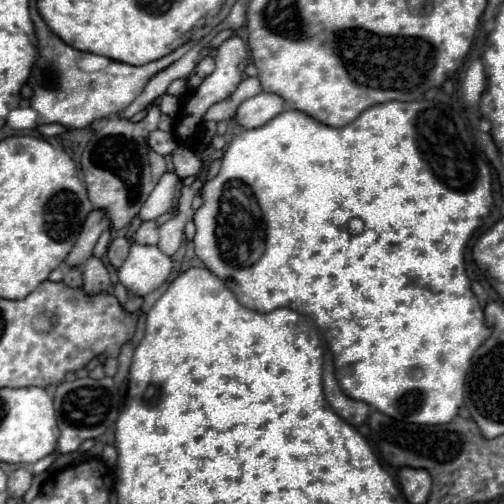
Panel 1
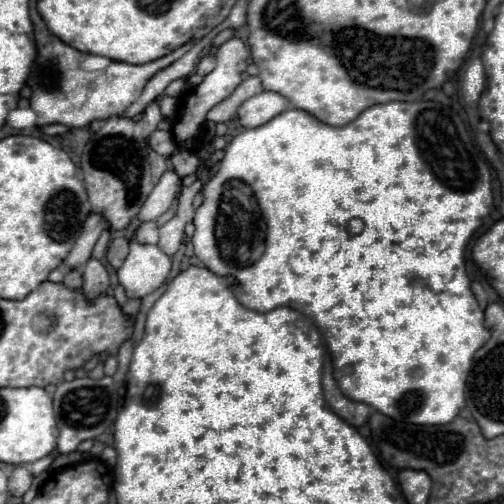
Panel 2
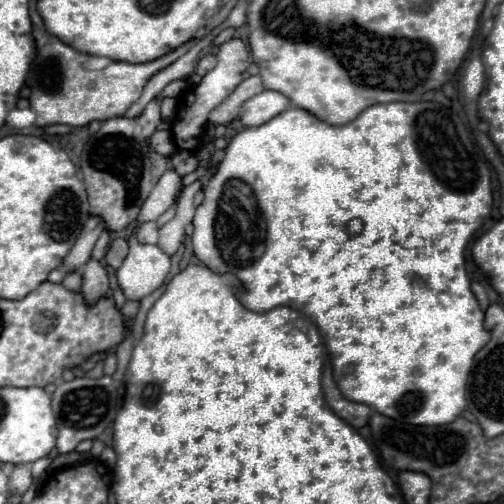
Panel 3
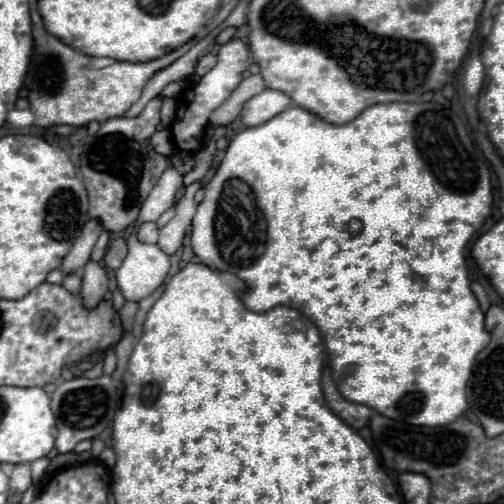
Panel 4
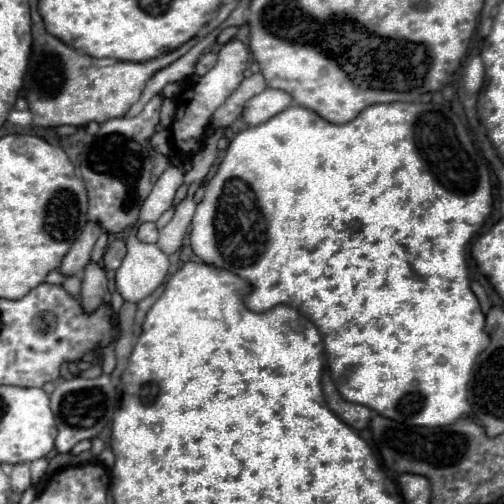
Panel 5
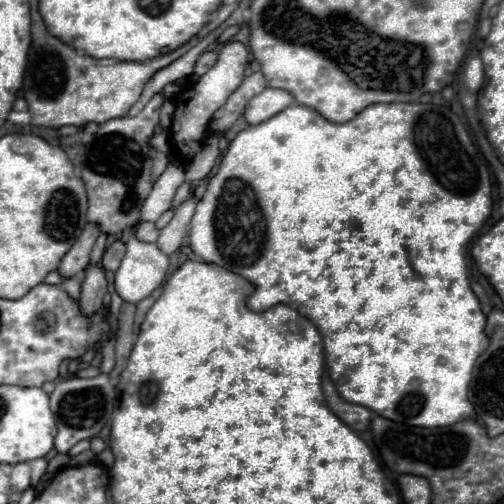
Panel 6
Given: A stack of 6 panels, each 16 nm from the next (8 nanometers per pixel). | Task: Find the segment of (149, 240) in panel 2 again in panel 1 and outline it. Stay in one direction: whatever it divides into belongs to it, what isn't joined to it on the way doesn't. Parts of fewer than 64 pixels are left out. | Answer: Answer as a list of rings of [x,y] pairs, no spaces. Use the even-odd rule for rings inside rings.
[[[142,222],[134,234],[138,244],[158,244],[158,226],[156,222]]]

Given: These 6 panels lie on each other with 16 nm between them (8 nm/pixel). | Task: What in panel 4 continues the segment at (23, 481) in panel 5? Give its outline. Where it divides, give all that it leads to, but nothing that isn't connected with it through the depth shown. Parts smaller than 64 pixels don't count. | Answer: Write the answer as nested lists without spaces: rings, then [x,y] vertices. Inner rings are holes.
[[[16,464],[10,474],[10,490],[16,494],[24,494],[32,486],[30,464]]]

